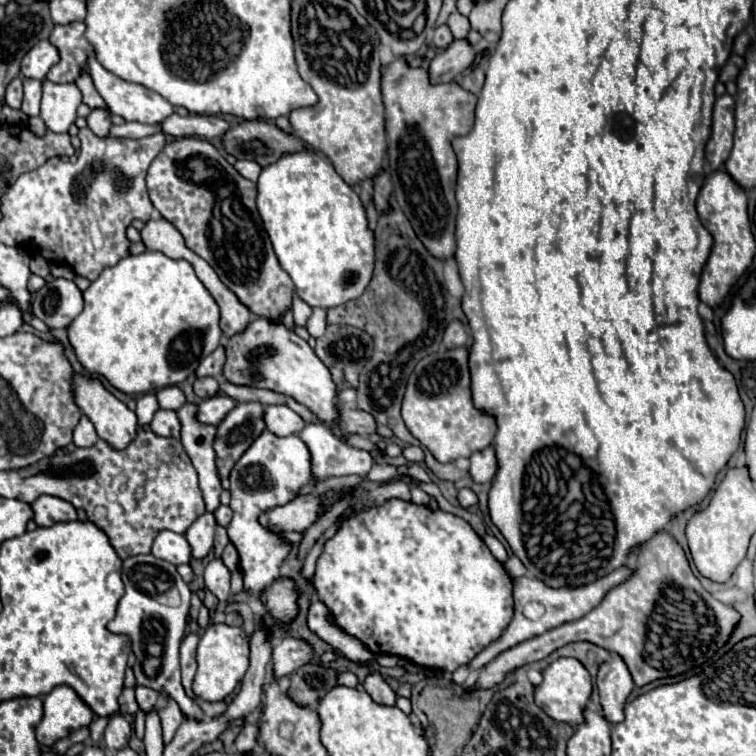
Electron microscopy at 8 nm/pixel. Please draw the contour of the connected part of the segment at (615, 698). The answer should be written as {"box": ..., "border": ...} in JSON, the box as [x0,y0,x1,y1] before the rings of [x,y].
{"box":[597,655,635,725],"border":[[[611,655],[611,661],[599,667],[597,687],[599,687],[603,717],[613,725],[621,723],[621,719],[625,719],[623,709],[625,709],[627,697],[635,689],[635,683],[631,679],[631,673],[625,661],[619,655]]]}

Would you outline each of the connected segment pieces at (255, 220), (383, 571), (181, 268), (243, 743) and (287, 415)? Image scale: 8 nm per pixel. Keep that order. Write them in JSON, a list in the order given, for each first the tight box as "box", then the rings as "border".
[{"box":[147,137,295,321],"border":[[[185,137],[169,143],[149,167],[147,189],[155,209],[181,231],[187,247],[215,269],[219,279],[239,297],[239,301],[253,315],[279,321],[285,311],[291,309],[295,295],[293,281],[277,263],[273,245],[269,243],[269,237],[263,229],[261,217],[255,207],[255,183],[241,177],[211,143],[195,137]]]},{"box":[313,499,513,673],"border":[[[389,499],[379,507],[369,507],[365,511],[351,513],[349,517],[345,517],[343,523],[339,525],[337,533],[331,539],[327,539],[323,545],[323,553],[317,559],[317,571],[313,577],[313,587],[317,591],[317,597],[327,605],[333,625],[343,629],[347,635],[357,637],[375,655],[377,653],[395,655],[395,657],[401,657],[413,665],[449,671],[449,673],[453,673],[463,663],[469,663],[491,641],[495,641],[505,631],[505,627],[509,625],[509,621],[513,617],[511,577],[507,575],[505,567],[491,555],[491,551],[487,549],[483,539],[471,529],[471,525],[453,513],[445,513],[441,509],[431,509],[427,505],[417,505],[413,501],[403,501],[403,499]]]},{"box":[67,251,221,395],"border":[[[159,251],[129,255],[117,265],[107,267],[89,285],[89,289],[83,291],[83,299],[83,311],[67,327],[69,343],[77,361],[85,367],[85,371],[103,375],[115,389],[127,395],[141,395],[151,389],[159,391],[167,385],[185,381],[197,369],[201,359],[215,351],[221,343],[219,307],[197,279],[193,267],[183,259],[169,259]]]},{"box":[235,723,259,751],"border":[[[253,723],[243,725],[241,733],[239,733],[237,739],[235,739],[235,747],[237,747],[239,751],[251,751],[251,749],[255,747],[257,735],[259,735],[259,725],[253,725]]]},{"box":[263,405,307,437],"border":[[[267,405],[265,413],[263,413],[265,425],[267,429],[277,435],[277,437],[285,437],[285,435],[297,435],[307,423],[295,413],[291,411],[287,405]]]}]

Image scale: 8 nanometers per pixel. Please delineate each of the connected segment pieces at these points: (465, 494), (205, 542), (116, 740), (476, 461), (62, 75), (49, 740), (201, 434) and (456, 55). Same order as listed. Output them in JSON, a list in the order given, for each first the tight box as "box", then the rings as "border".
[{"box":[457,489,477,509],"border":[[[461,489],[461,491],[457,493],[457,501],[459,501],[459,505],[461,505],[463,509],[469,509],[471,505],[477,503],[477,495],[475,495],[471,489]]]},{"box":[185,513,217,559],"border":[[[205,513],[201,515],[185,533],[185,539],[189,541],[191,547],[191,555],[195,559],[203,559],[209,555],[209,551],[213,549],[213,531],[215,531],[217,523],[213,513]]]},{"box":[105,715,131,749],"border":[[[113,715],[105,729],[105,745],[107,749],[123,749],[131,737],[131,725],[123,719],[123,715]]]},{"box":[469,447,497,483],"border":[[[485,447],[477,453],[471,455],[471,467],[469,475],[475,483],[489,483],[497,471],[497,461],[495,461],[495,451],[493,447]]]},{"box":[47,23,93,83],"border":[[[67,23],[55,25],[49,35],[49,41],[59,51],[59,63],[51,67],[47,79],[53,83],[75,83],[83,73],[87,73],[89,57],[93,55],[93,47],[85,39],[85,23]]]},{"box":[35,685,95,747],"border":[[[59,685],[43,699],[43,719],[35,729],[41,747],[53,745],[59,739],[79,731],[93,721],[95,713],[79,699],[79,695],[67,687]]]},{"box":[177,403,223,511],"border":[[[185,403],[177,415],[181,419],[181,443],[197,469],[199,475],[199,487],[203,491],[203,499],[207,505],[207,511],[217,511],[219,507],[219,495],[223,491],[217,467],[215,467],[215,453],[213,453],[213,439],[217,427],[203,425],[195,419],[197,405]]]},{"box":[431,39,477,83],"border":[[[455,39],[443,53],[439,53],[431,65],[431,83],[449,83],[455,81],[467,67],[473,65],[477,57],[477,49],[469,43],[469,39]]]}]

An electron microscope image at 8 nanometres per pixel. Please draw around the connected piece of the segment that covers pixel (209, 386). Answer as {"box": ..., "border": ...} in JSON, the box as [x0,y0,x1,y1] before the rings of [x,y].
{"box":[193,377,219,399],"border":[[[203,377],[203,379],[197,379],[193,383],[193,391],[201,397],[201,399],[207,399],[207,397],[213,397],[219,393],[219,381],[213,379],[213,377]]]}

